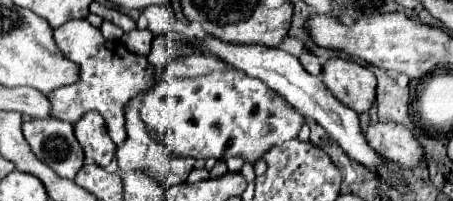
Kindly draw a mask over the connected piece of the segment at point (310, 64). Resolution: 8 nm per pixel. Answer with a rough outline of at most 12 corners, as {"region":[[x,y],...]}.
{"region":[[302,50],[300,62],[310,74],[322,74],[322,62],[308,50]]}

